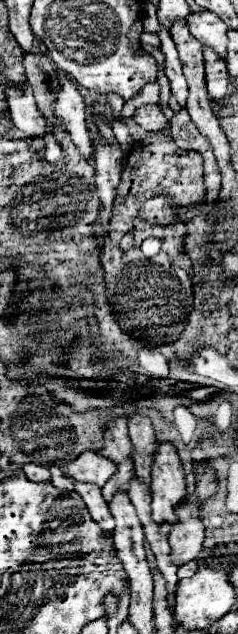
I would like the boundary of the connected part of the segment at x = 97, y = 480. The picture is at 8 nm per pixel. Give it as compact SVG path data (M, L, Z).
M86 450L76 460L66 464L64 474L72 476L74 480L94 482L98 486L104 486L114 470L116 470L116 466L112 466L112 462L106 456L102 456L94 450Z

